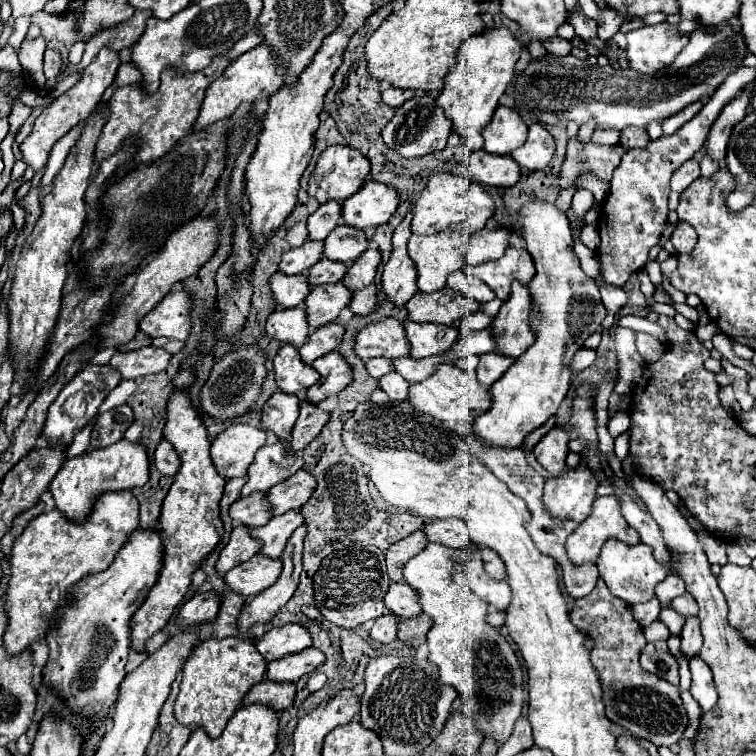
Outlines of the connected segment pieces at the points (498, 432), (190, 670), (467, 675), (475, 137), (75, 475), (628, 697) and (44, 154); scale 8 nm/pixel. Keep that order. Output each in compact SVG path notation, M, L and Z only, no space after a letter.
M530 200L518 210L518 218L526 250L536 264L536 274L528 282L530 294L534 296L530 326L534 328L536 340L516 364L492 384L492 406L474 420L472 438L484 450L520 448L530 432L556 414L570 390L572 372L568 366L574 352L582 348L584 340L594 334L606 318L606 308L600 300L596 282L582 272L580 262L572 252L572 230L566 214L552 202Z
M224 638L224 640L204 640L200 642L190 658L186 660L182 668L182 682L180 682L180 694L174 702L174 716L178 722L186 724L190 730L202 728L208 732L210 738L218 738L226 726L226 722L232 718L232 714L240 708L244 694L258 682L262 682L266 676L266 660L262 654L256 650L250 638Z
M428 542L426 548L406 562L404 566L404 578L410 588L418 592L422 612L432 618L432 628L426 634L428 640L428 660L438 666L442 684L450 684L460 694L460 712L466 714L474 724L476 730L484 738L492 738L498 748L506 744L506 740L514 732L516 720L522 716L526 706L526 692L524 692L524 672L516 658L516 652L512 650L512 644L494 628L488 624L488 602L478 598L464 576L464 562L454 562L454 550L446 548L442 544Z
M488 28L482 34L468 38L462 46L456 66L444 78L444 88L436 100L436 104L446 112L446 116L456 126L454 130L468 138L474 148L482 142L482 128L492 120L494 110L500 104L502 94L514 78L514 64L520 60L522 42L516 40L508 28Z
M120 440L108 448L98 448L90 454L80 454L72 460L66 460L50 484L50 494L56 502L56 510L60 510L66 516L66 520L84 522L90 516L98 496L102 496L104 492L132 490L136 486L144 486L146 482L148 482L146 448L142 444Z
M598 578L594 592L576 600L570 612L570 620L582 628L588 638L594 640L590 658L600 674L606 716L622 728L630 730L636 738L650 740L656 746L676 744L688 726L680 690L640 668L638 654L646 644L646 638L642 626L632 616L632 606L626 604L626 600L616 598L606 588L606 584L602 584L602 578Z
M102 48L98 52L98 56L92 60L92 64L84 68L80 82L76 86L72 86L68 92L64 92L62 96L58 96L50 106L46 106L42 110L42 114L34 122L32 134L20 144L22 160L26 162L26 166L30 166L34 172L40 172L46 166L46 160L48 160L48 154L50 154L54 142L58 142L72 126L76 126L78 122L82 122L84 118L90 116L90 112L96 106L96 102L100 100L102 92L112 84L118 66L120 66L118 52L114 52L110 48Z

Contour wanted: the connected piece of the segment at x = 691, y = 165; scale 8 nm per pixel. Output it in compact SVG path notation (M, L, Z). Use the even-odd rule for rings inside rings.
M688 160L686 164L682 164L674 174L672 174L672 180L670 180L670 188L672 192L684 192L694 180L700 178L700 166L698 166L698 160Z

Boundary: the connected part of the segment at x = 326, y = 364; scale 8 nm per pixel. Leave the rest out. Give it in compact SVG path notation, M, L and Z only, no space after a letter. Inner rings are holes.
M338 350L314 360L312 368L320 374L320 380L306 390L304 400L310 400L310 404L318 404L328 396L338 394L352 382L352 368L346 364Z

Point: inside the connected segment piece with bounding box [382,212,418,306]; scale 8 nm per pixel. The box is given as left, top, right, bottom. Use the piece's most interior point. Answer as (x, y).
(399, 277)

